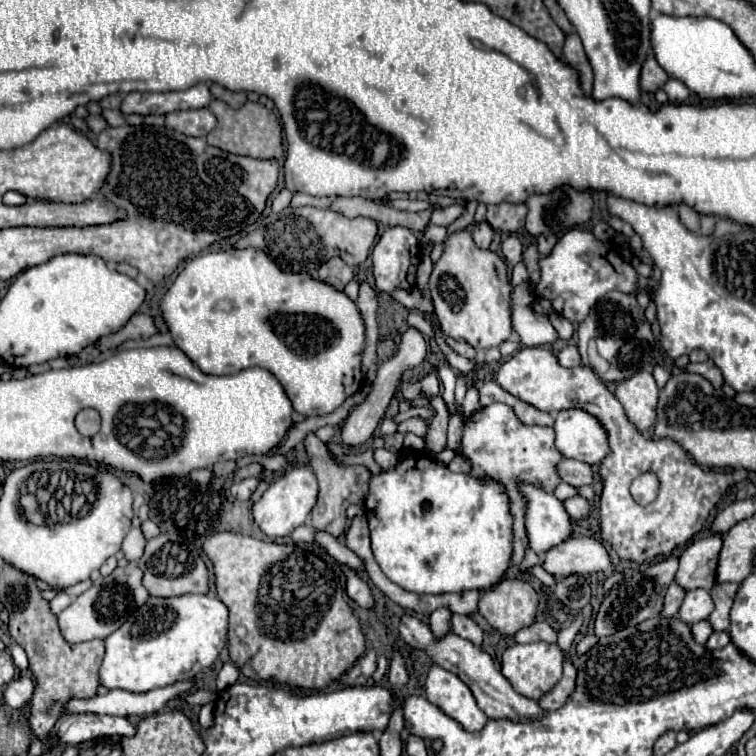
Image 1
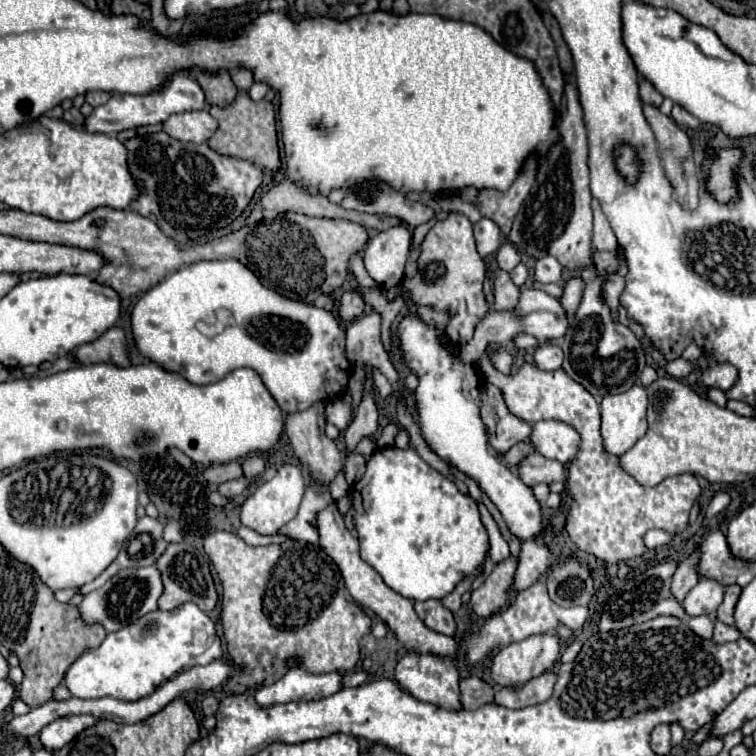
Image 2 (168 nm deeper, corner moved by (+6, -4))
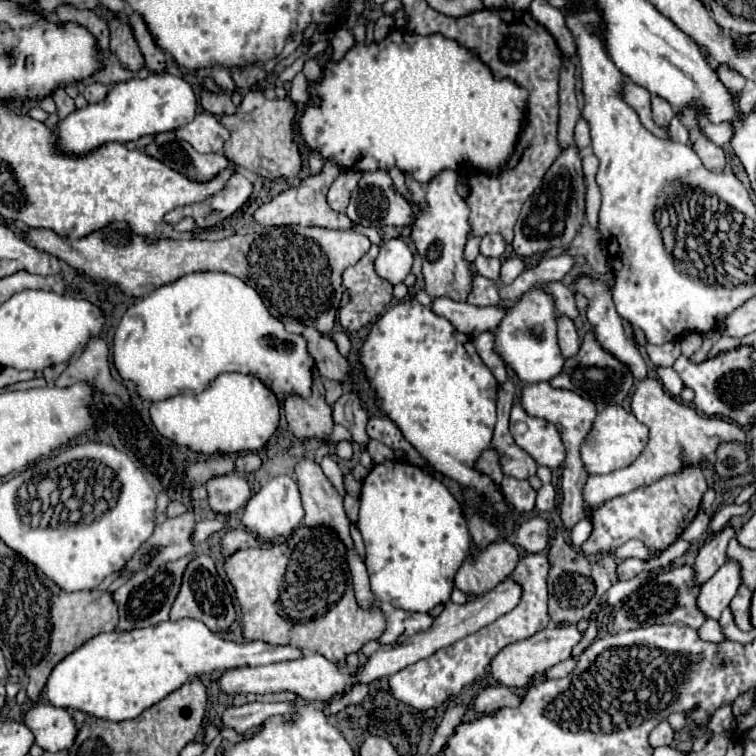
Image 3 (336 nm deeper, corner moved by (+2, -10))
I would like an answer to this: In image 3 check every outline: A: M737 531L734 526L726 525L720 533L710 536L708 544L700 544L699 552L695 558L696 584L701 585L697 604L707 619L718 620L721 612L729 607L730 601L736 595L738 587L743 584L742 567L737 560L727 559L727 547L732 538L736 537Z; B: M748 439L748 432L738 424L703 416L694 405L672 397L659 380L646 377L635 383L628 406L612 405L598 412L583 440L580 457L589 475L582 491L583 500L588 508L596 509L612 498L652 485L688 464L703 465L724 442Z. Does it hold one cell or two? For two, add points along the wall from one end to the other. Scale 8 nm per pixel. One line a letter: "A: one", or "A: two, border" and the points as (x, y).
A: two, border (727, 559), (714, 573), (701, 585)
B: two, border (628, 406), (628, 410), (647, 428), (647, 442), (644, 448), (626, 467), (589, 475)

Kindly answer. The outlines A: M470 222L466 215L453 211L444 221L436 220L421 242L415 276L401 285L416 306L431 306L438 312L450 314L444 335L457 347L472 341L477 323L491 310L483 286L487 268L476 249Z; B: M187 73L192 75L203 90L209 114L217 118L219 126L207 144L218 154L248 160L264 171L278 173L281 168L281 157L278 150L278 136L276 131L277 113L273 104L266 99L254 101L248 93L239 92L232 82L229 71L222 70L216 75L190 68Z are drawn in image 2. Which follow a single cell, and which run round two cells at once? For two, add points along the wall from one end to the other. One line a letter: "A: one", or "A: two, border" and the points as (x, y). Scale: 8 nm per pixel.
A: one
B: two, border (239, 92), (225, 107), (214, 104), (209, 106)

